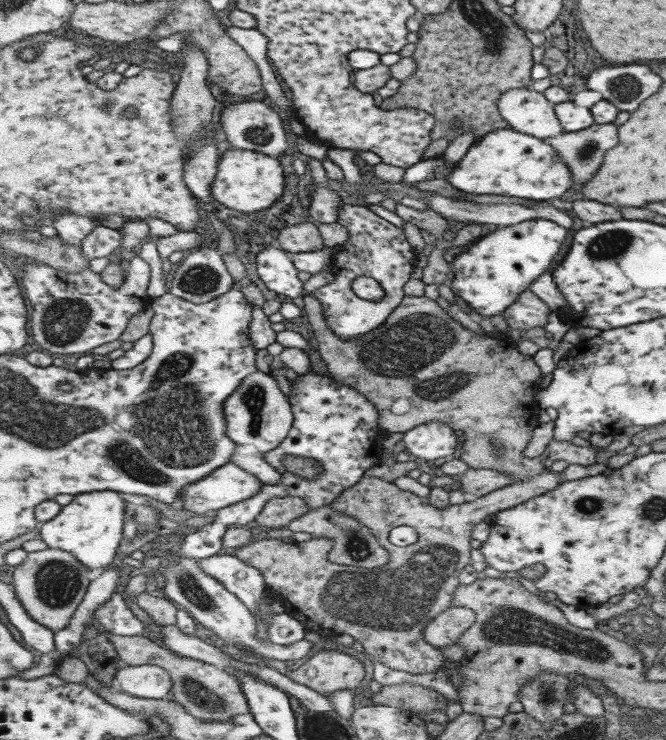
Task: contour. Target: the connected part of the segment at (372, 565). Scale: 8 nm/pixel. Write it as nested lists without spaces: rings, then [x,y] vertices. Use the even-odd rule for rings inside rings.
[[[331,506],[309,511],[308,514],[297,518],[288,529],[293,533],[308,533],[313,536],[313,539],[329,538],[334,542],[334,548],[331,550],[331,561],[334,561],[335,564],[374,570],[377,567],[385,567],[391,561],[390,553],[384,546],[381,546],[379,539],[371,533],[369,527],[345,514],[345,512],[333,509]]]

